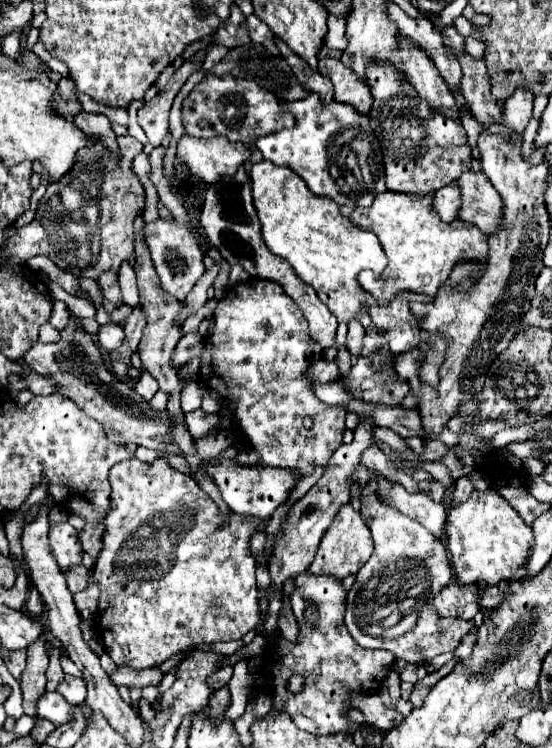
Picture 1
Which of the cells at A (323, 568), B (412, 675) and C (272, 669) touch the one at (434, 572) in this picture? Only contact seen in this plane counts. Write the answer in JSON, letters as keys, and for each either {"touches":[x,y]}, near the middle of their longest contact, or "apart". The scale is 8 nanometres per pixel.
{"A":{"touches":[370,538]},"B":{"touches":[417,663]},"C":{"touches":[355,640]}}

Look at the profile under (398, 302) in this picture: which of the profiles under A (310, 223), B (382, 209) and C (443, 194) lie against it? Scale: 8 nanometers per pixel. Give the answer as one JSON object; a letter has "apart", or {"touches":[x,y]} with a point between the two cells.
{"A":{"touches":[370,318]},"B":{"touches":[395,296]},"C":"apart"}

